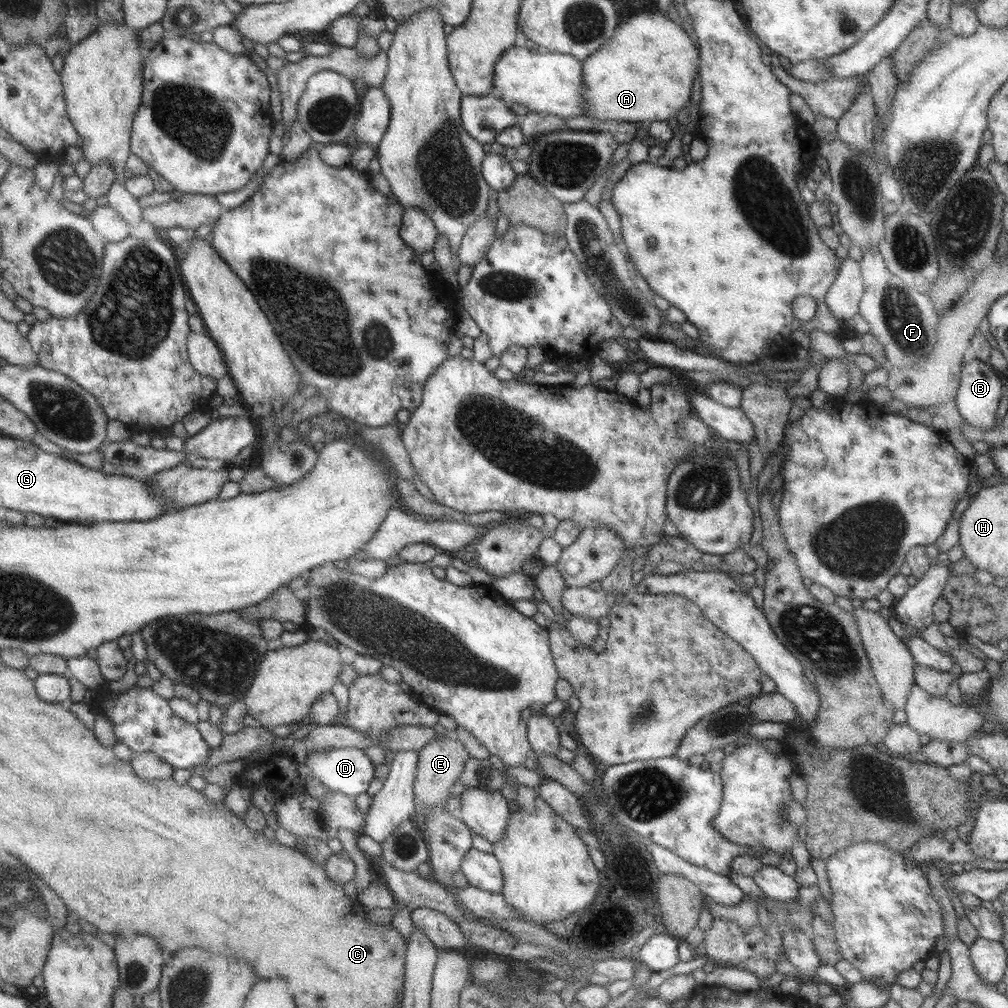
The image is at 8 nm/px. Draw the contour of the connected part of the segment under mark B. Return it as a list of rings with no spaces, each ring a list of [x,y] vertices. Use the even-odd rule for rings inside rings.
[[[977,358],[962,364],[954,402],[964,423],[983,430],[992,429],[1003,394],[1003,379],[994,369]]]

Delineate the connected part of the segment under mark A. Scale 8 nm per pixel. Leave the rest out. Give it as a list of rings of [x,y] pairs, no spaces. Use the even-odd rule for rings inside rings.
[[[637,14],[616,25],[611,38],[581,61],[582,114],[593,120],[615,122],[666,121],[687,101],[698,66],[698,45],[665,14]]]

